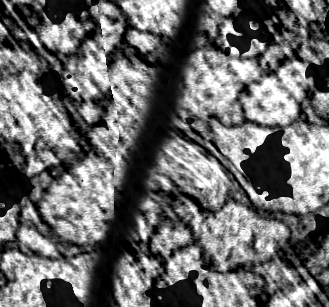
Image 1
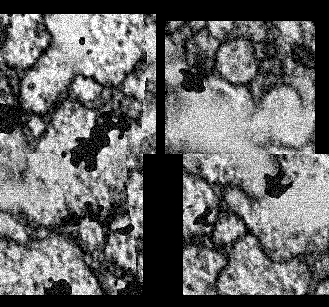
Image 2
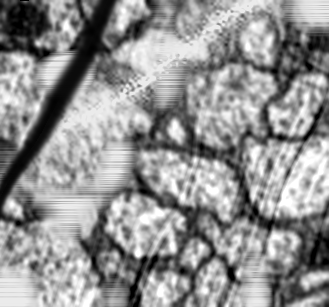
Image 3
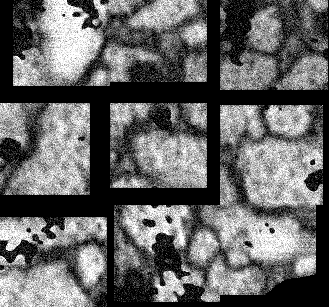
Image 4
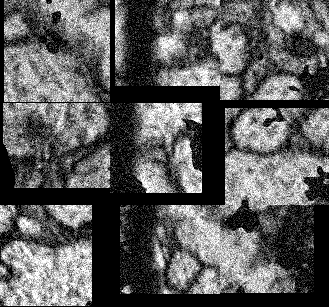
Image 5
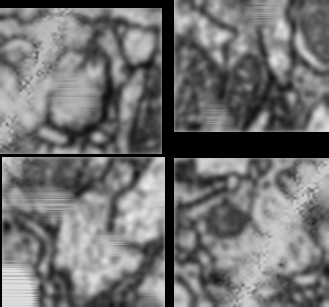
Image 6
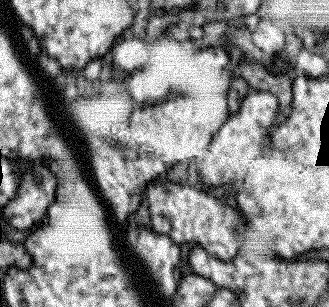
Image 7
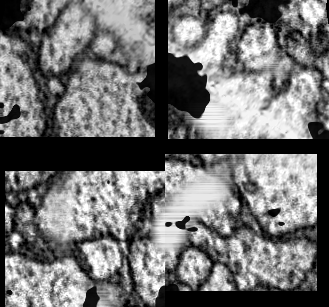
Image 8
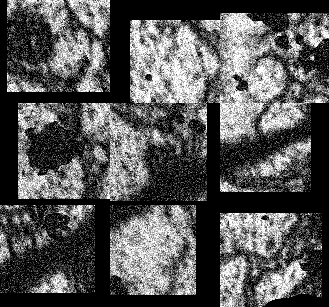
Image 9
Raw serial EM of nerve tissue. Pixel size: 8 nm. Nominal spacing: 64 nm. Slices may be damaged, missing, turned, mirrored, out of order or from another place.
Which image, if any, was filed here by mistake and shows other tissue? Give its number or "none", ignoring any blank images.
6

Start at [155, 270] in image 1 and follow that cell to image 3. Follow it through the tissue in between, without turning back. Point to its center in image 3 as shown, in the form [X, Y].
[160, 290]

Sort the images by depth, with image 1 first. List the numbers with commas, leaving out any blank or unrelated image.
1, 2, 3, 4, 5, 7, 8, 9

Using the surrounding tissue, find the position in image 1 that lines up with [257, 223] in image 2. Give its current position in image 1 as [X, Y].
[206, 235]

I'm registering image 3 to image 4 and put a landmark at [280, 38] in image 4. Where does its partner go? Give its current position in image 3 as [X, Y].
[275, 54]

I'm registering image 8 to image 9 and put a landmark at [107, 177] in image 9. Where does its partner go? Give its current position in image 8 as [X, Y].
[62, 108]

